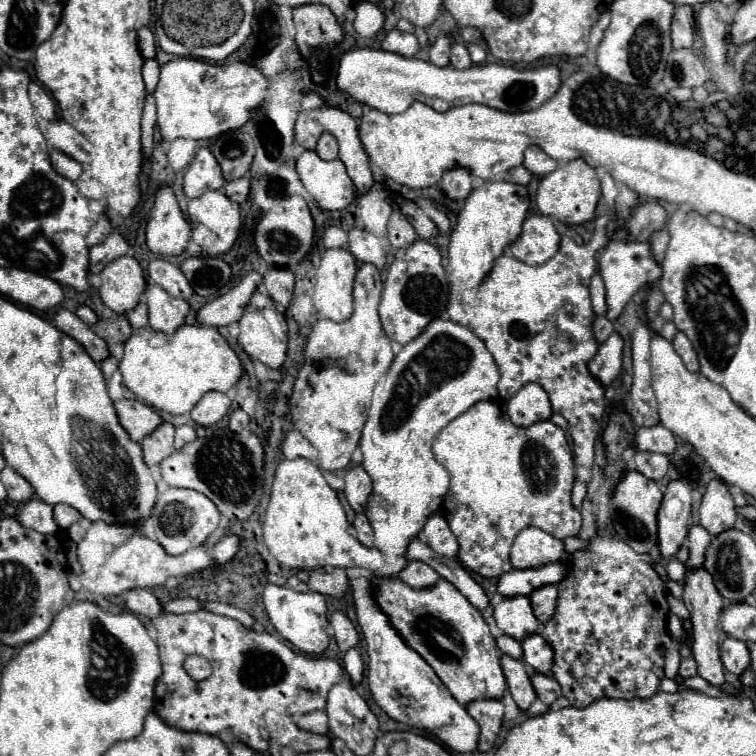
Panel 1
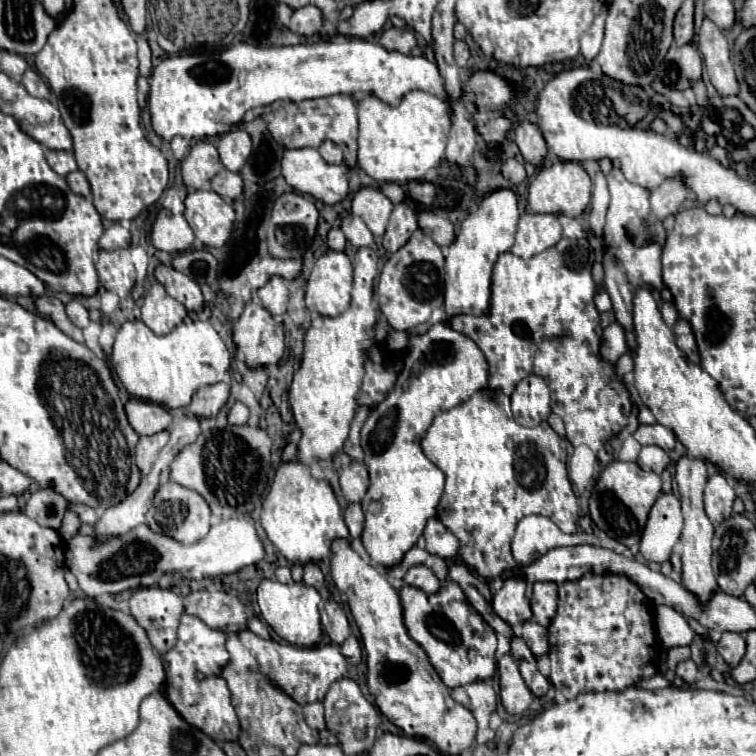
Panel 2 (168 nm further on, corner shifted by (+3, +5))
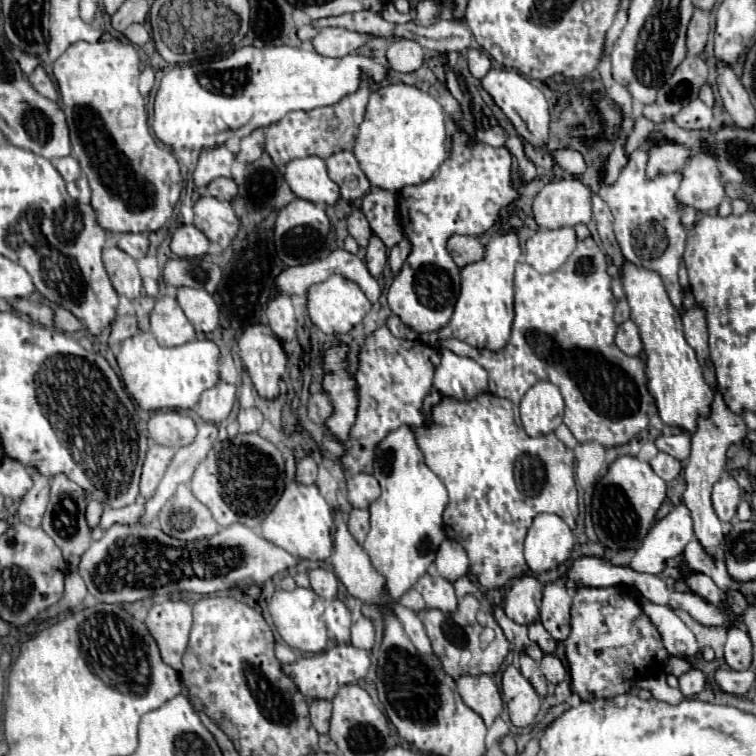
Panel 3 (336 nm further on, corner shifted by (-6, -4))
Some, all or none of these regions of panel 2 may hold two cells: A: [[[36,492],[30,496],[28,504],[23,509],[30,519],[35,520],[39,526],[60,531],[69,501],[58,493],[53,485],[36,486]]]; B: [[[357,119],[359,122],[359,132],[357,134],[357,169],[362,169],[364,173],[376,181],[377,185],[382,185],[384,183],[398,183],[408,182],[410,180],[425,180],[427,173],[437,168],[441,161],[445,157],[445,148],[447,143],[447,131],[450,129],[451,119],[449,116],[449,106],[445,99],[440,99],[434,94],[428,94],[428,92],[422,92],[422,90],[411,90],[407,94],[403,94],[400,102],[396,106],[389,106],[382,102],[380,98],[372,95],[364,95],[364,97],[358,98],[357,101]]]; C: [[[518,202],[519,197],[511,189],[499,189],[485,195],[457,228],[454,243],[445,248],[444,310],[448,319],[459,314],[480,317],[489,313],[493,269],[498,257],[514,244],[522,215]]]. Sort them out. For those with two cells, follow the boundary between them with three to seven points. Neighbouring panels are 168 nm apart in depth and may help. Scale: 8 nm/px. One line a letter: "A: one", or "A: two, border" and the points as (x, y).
A: one
B: one
C: one

